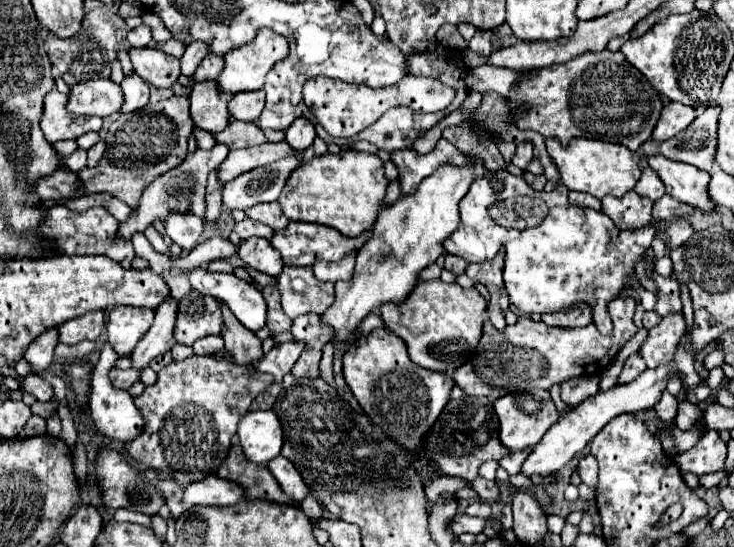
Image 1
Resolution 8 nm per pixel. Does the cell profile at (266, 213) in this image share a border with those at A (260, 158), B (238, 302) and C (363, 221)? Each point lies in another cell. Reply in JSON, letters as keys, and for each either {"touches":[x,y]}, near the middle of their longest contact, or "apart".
{"A":"apart","B":"apart","C":{"touches":[282,211]}}

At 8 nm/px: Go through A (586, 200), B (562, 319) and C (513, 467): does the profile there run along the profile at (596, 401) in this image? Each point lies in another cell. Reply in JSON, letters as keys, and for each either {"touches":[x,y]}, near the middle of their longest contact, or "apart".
{"A":"apart","B":"apart","C":{"touches":[525,458]}}

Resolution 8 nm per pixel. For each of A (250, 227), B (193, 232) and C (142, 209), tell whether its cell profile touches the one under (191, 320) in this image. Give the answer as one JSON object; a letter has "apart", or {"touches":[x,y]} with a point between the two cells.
{"A":"apart","B":"apart","C":"apart"}

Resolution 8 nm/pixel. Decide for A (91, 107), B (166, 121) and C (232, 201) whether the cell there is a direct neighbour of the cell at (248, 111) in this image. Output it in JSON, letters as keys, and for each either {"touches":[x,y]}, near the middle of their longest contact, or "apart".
{"A":"apart","B":"apart","C":"apart"}

